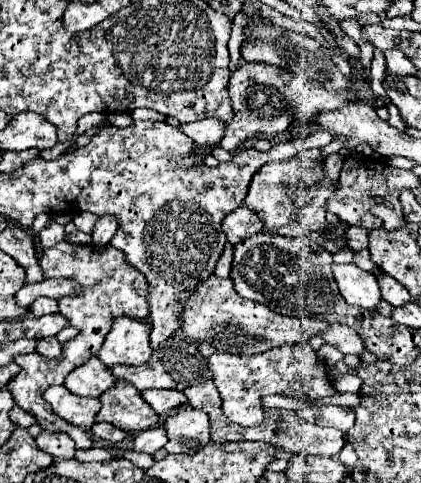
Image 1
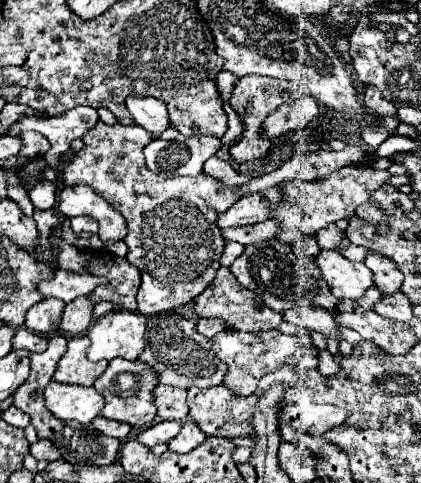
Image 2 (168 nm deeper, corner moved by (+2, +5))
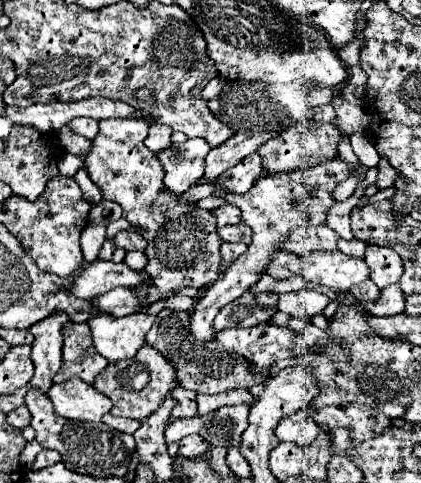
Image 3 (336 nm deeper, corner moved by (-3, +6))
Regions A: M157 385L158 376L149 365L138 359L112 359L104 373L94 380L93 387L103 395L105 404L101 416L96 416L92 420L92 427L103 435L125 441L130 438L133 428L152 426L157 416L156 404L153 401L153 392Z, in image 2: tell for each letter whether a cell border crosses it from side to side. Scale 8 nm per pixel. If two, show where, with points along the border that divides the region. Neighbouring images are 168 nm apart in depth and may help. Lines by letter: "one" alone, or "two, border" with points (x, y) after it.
A: two, border (101, 416), (105, 415), (108, 418), (126, 422), (132, 428)

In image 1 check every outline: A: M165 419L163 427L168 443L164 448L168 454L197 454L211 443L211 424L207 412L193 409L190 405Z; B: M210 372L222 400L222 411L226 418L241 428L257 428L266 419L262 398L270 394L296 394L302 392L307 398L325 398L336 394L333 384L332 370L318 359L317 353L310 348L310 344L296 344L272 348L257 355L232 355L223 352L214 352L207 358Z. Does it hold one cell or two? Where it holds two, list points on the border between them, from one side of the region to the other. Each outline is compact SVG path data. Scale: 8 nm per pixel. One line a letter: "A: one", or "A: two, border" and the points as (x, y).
A: one
B: one

